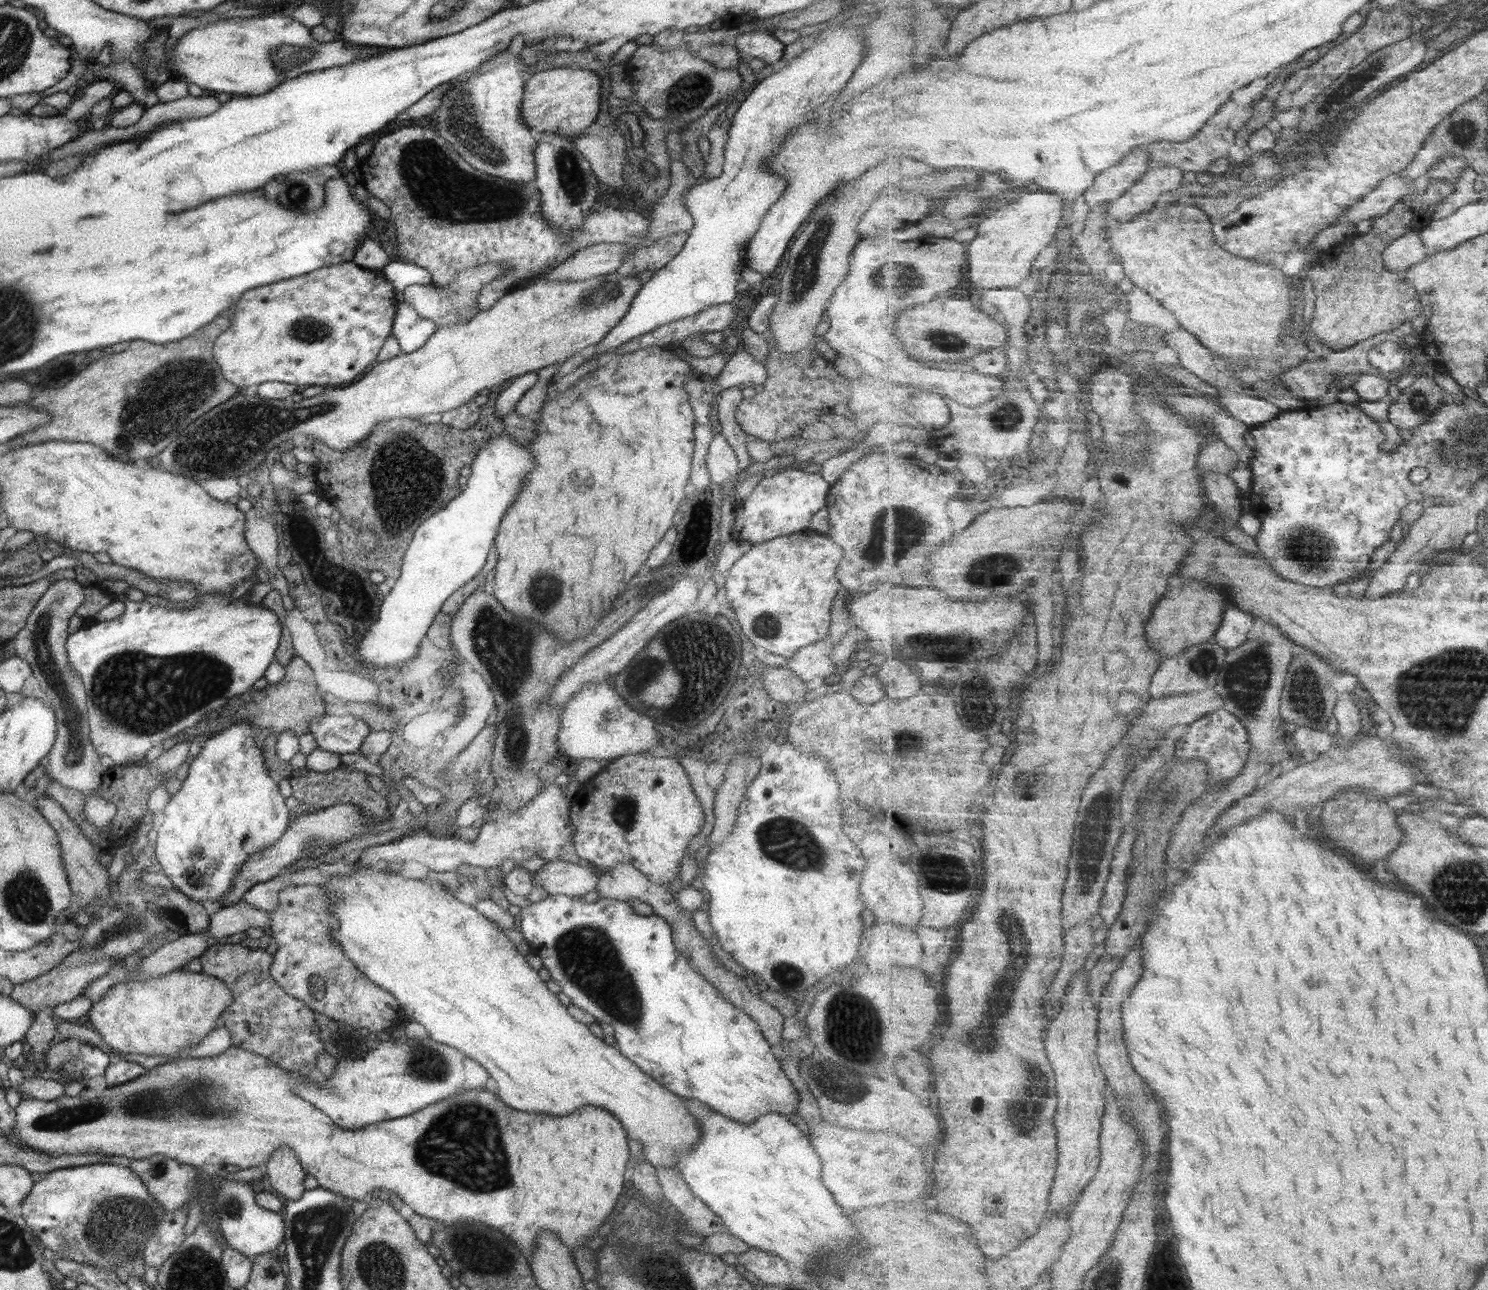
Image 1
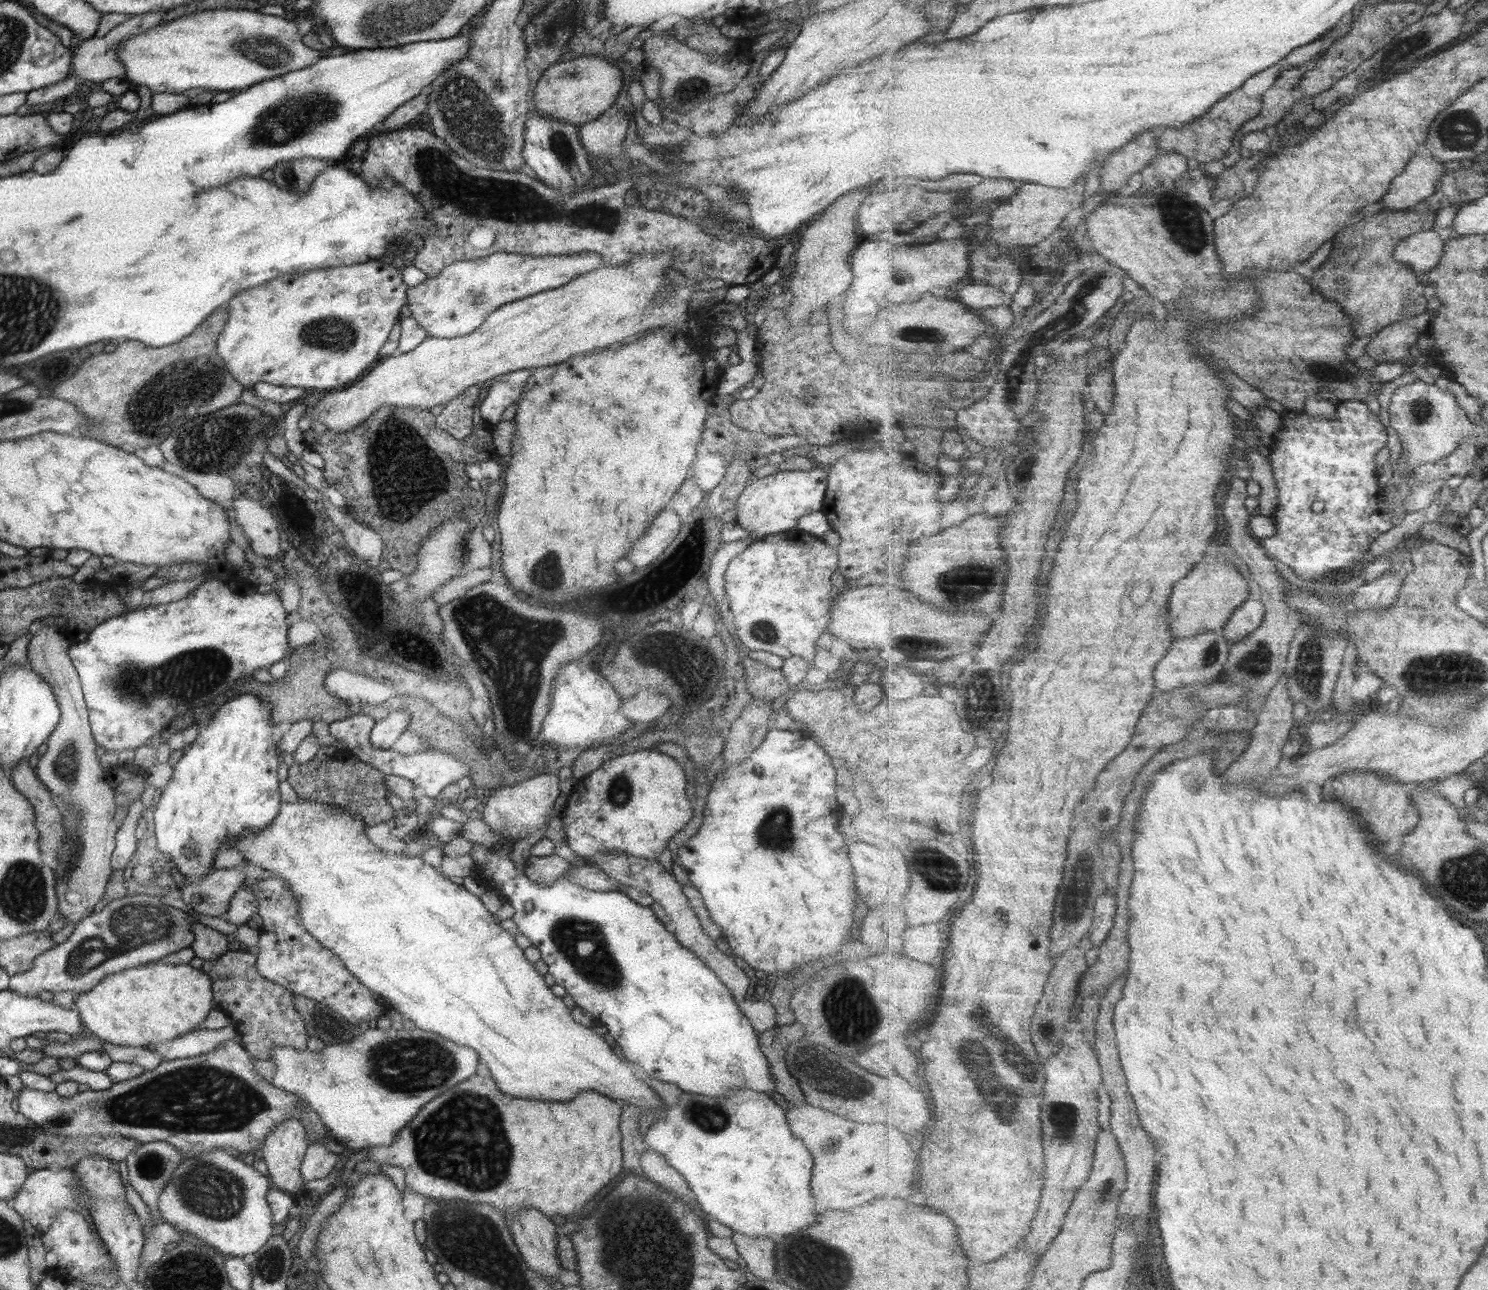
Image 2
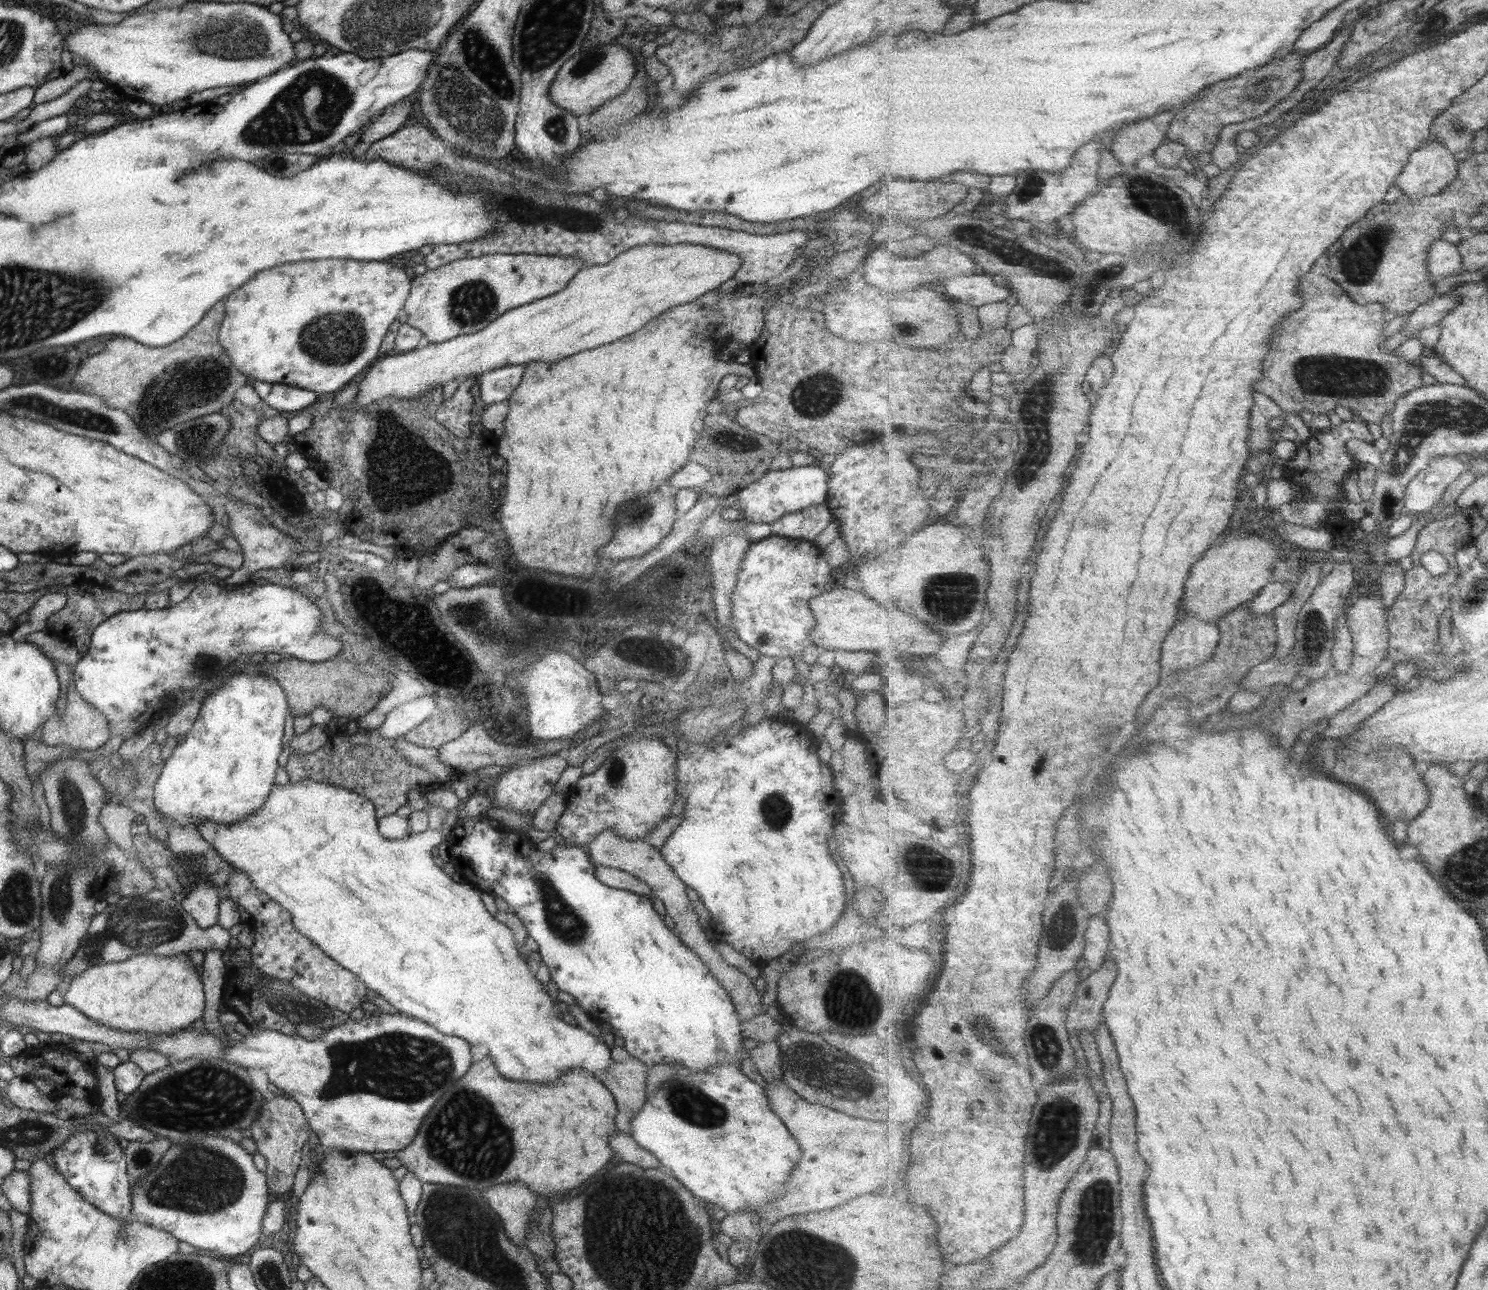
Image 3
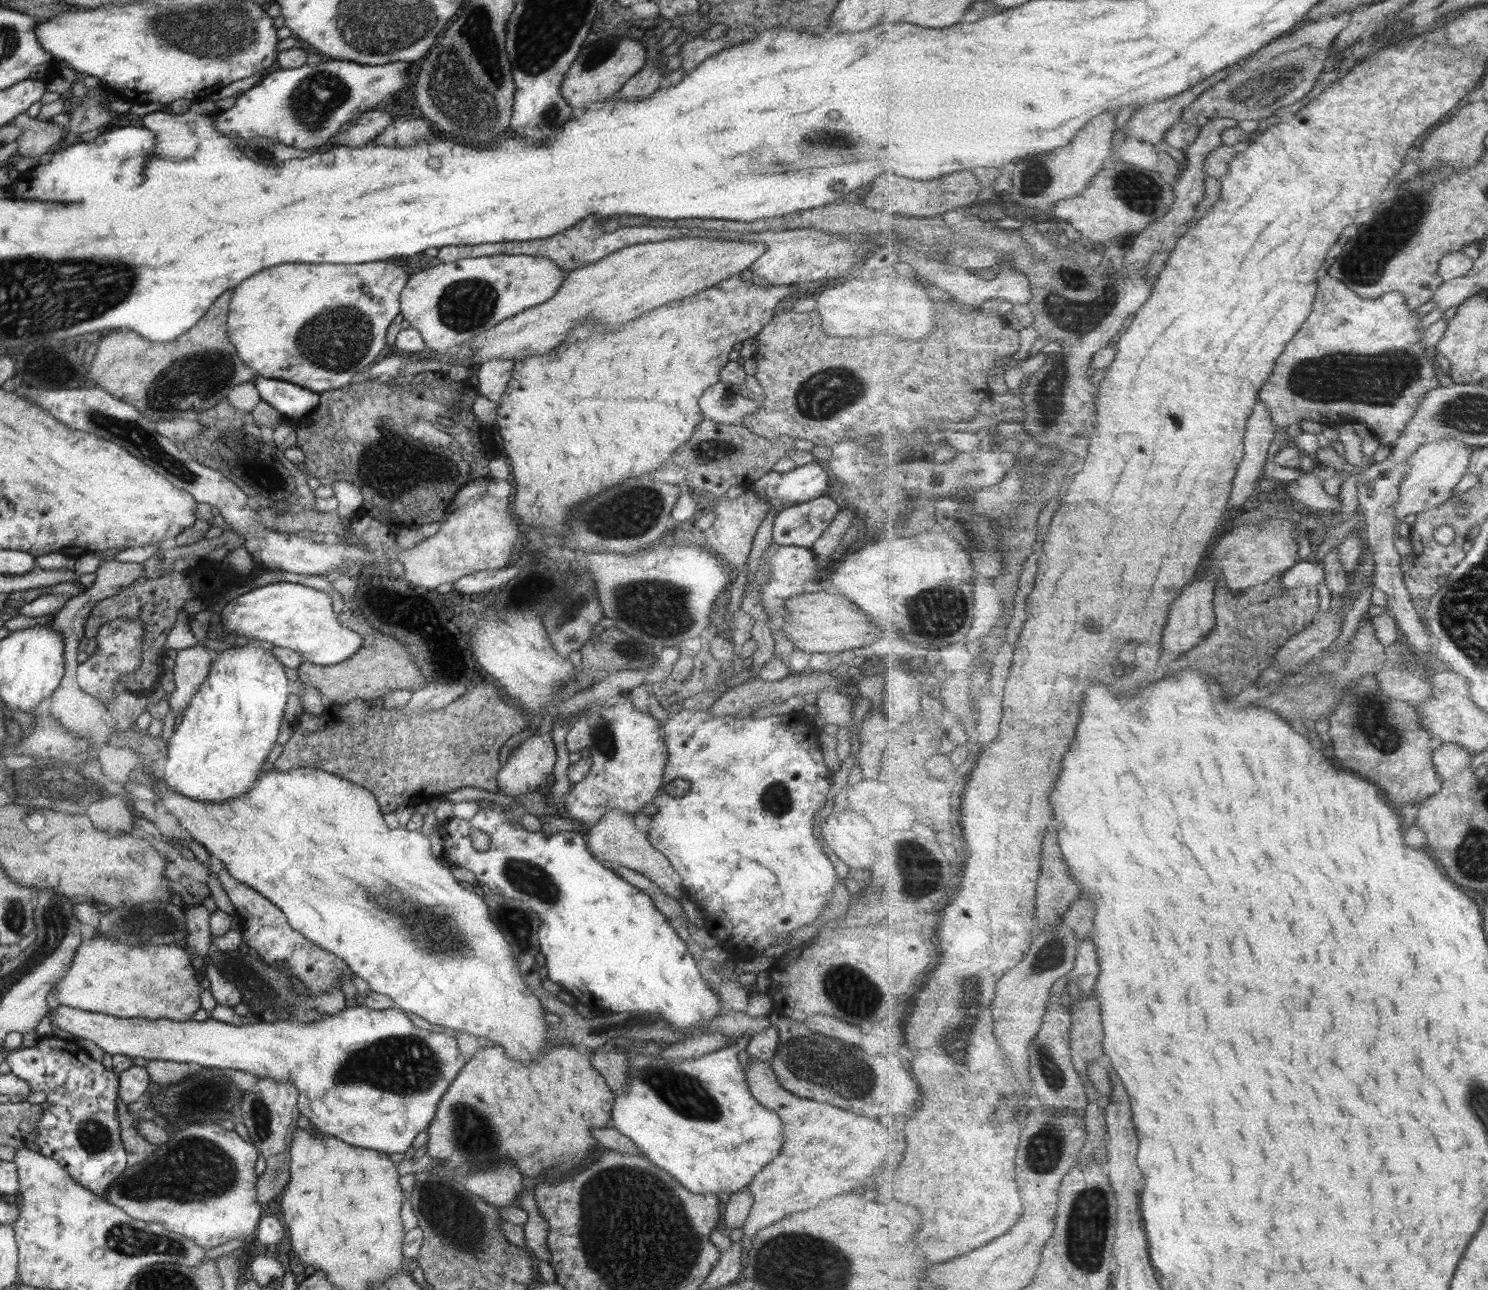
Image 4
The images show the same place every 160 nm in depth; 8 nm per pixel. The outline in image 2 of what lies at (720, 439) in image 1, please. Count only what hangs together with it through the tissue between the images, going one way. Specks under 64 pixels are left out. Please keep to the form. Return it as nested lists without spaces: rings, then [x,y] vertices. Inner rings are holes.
[[[707,453],[692,461],[688,478],[695,479],[697,486],[708,494],[721,482],[726,472],[726,462],[720,453]]]

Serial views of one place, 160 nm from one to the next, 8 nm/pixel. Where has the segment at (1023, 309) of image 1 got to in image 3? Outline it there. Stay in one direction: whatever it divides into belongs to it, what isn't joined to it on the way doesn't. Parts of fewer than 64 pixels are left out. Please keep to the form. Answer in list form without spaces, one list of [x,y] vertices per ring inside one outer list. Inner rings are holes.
[[[984,273],[946,278],[941,284],[950,299],[955,298],[977,307],[1006,301],[1013,294],[1011,287],[993,282],[991,275]]]

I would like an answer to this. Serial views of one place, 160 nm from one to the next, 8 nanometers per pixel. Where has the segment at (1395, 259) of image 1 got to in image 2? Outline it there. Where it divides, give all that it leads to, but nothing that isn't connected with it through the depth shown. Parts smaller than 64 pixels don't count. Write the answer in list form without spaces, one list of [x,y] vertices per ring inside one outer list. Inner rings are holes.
[[[1430,229],[1404,238],[1394,250],[1394,257],[1413,267],[1417,274],[1433,270],[1445,254],[1446,239]]]

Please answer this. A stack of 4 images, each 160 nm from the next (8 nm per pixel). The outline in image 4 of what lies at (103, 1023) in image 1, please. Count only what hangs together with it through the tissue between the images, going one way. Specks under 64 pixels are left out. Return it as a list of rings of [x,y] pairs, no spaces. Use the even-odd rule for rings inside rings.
[[[95,932],[91,939],[81,942],[67,974],[54,984],[51,994],[60,1005],[85,1012],[183,1022],[199,1010],[200,991],[199,978],[181,946],[141,944],[130,948]]]

